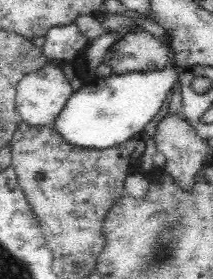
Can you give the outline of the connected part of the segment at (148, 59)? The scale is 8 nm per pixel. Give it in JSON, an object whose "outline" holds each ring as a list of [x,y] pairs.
{"outline":[[[130,31],[111,46],[105,57],[115,75],[161,71],[170,65],[170,46],[147,31]]]}

